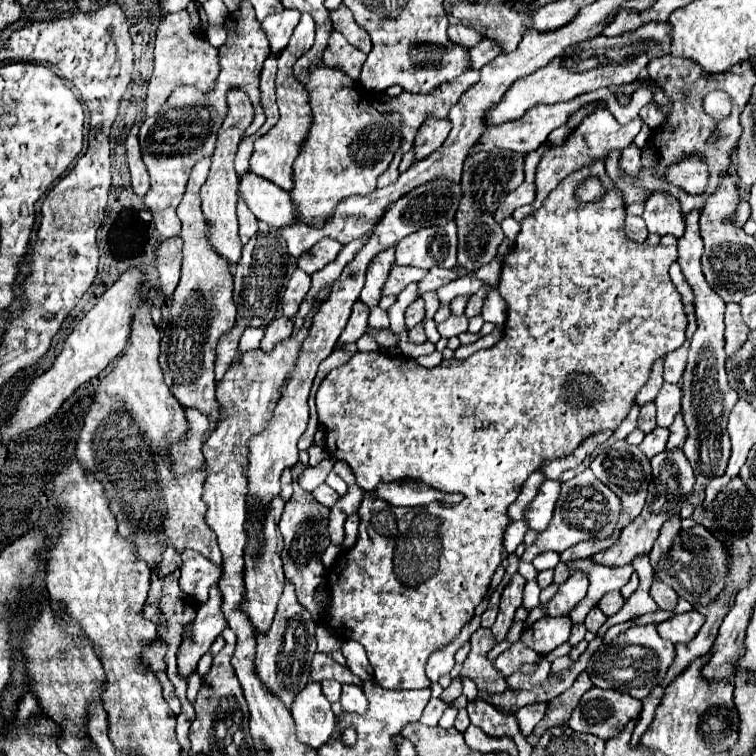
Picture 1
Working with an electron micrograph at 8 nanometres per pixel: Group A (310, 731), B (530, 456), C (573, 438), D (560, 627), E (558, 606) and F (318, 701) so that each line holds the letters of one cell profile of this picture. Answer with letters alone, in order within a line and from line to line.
A F
B C
D
E

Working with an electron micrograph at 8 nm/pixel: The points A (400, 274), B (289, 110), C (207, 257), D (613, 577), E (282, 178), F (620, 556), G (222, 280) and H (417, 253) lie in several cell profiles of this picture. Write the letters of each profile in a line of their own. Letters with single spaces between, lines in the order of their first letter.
A
B E
C G
D
F
H

